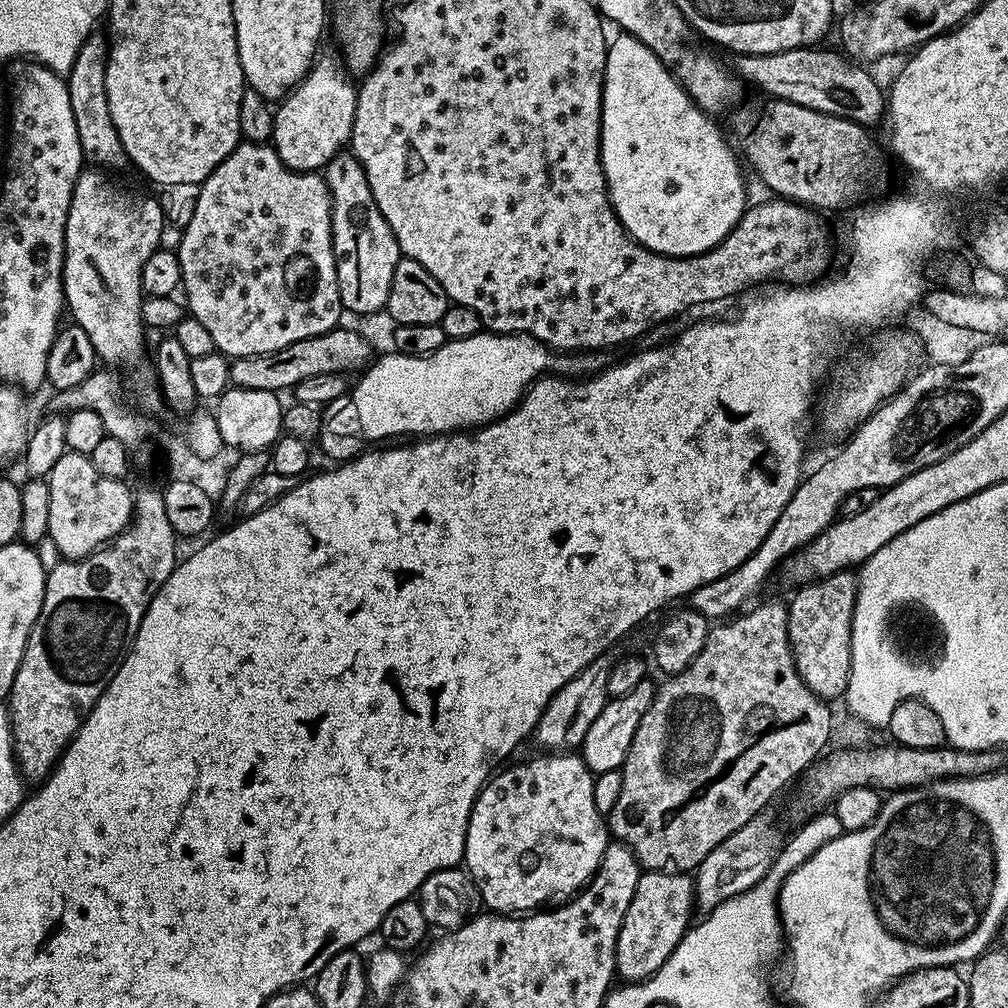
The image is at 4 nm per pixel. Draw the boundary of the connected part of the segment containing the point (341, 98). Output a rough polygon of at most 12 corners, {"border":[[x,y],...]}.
{"border":[[321,55],[279,101],[270,143],[295,172],[352,139],[357,85]]}

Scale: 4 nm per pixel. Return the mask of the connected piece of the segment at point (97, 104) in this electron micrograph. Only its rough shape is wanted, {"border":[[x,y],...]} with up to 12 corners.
{"border":[[108,40],[82,42],[66,74],[89,165],[113,170],[124,147],[106,98]]}

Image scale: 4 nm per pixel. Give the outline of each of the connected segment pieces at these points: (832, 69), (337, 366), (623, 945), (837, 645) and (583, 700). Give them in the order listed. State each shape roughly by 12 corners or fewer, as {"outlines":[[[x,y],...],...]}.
{"outlines":[[[824,46],[739,53],[768,98],[873,126],[886,92]],[[352,328],[277,352],[237,356],[232,384],[283,393],[302,378],[363,369],[368,340]],[[641,871],[616,976],[654,975],[688,931],[694,880]],[[857,573],[805,583],[788,645],[806,686],[845,695]],[[602,655],[550,698],[541,749],[579,749],[610,699]]]}

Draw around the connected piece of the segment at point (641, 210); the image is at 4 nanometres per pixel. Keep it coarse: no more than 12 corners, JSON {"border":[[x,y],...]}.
{"border":[[638,38],[608,45],[612,209],[663,256],[744,217],[713,117]]}

